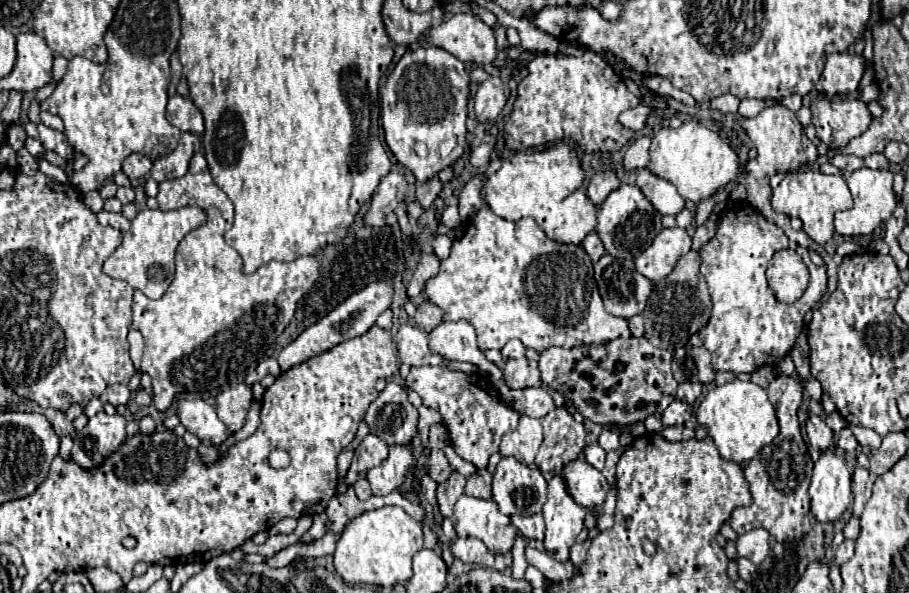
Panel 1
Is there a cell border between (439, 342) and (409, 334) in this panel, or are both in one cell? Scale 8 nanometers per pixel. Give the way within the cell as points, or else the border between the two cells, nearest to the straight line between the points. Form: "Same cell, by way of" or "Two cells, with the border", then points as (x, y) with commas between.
Two cells, with the border (429, 332), (429, 348), (434, 353), (437, 353), (438, 355), (445, 357), (446, 359), (454, 360), (457, 364)

